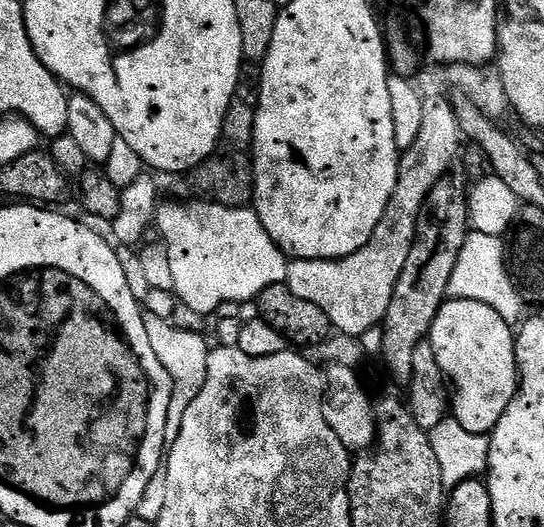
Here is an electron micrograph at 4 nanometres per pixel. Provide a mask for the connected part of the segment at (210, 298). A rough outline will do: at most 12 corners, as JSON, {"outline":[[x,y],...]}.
{"outline":[[166,203],[175,296],[208,317],[286,280],[250,207]]}

